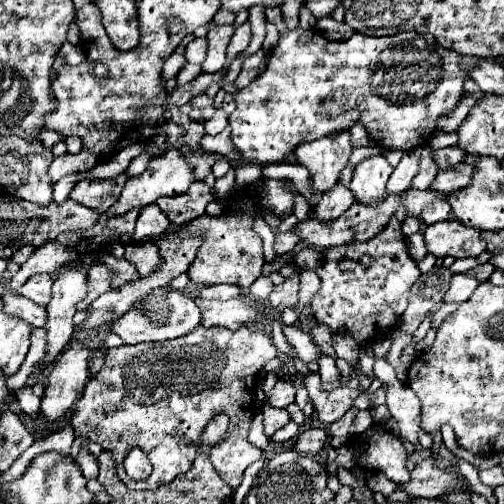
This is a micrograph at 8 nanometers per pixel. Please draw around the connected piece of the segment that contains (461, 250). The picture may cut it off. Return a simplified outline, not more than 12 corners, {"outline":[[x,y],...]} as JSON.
{"outline":[[452,219],[426,227],[428,253],[478,257],[480,229]]}

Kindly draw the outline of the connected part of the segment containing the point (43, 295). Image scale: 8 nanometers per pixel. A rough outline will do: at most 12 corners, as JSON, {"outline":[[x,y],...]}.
{"outline":[[32,275],[20,295],[38,305],[50,301],[50,275]]}

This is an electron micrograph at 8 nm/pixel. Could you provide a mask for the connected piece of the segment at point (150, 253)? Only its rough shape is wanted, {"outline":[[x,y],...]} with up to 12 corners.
{"outline":[[154,243],[126,245],[124,259],[142,277],[162,263]]}

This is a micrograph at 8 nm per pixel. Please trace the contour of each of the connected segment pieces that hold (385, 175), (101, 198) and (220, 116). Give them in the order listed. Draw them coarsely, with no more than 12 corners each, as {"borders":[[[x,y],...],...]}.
{"borders":[[[382,155],[362,159],[350,191],[360,203],[384,197],[392,167]],[[126,175],[82,179],[70,199],[104,213],[120,197]],[[222,109],[204,123],[206,135],[218,135],[228,117]]]}

